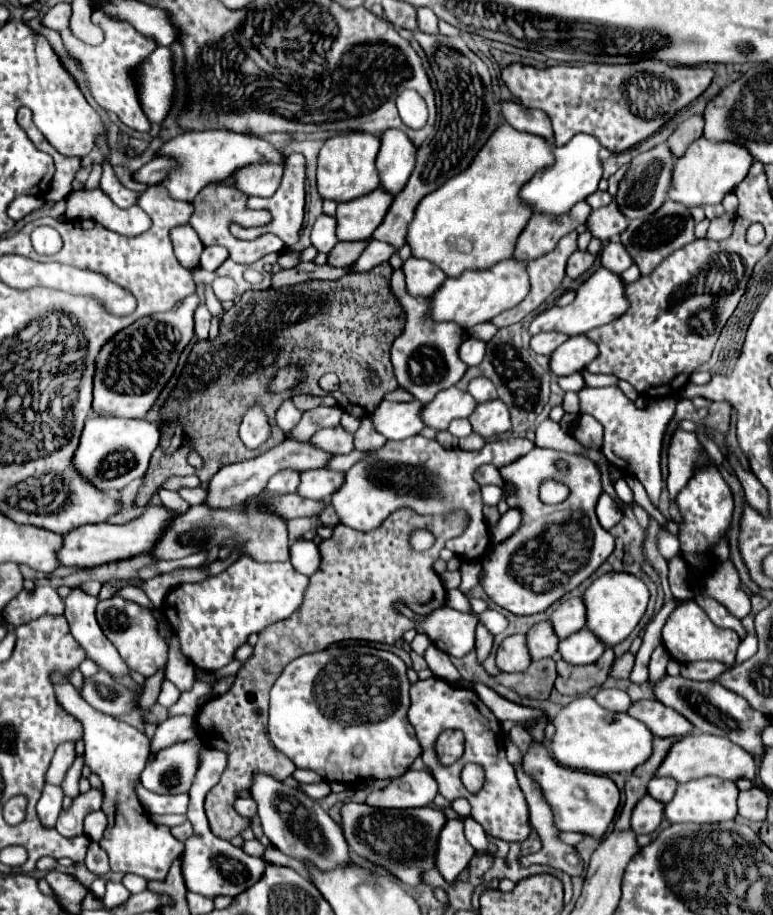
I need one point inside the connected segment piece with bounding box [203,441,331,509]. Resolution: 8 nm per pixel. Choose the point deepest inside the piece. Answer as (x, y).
(234, 483)

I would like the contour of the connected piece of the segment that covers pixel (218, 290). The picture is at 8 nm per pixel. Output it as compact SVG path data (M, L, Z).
M219 277L213 281L213 293L219 301L233 301L237 297L237 285L229 277Z

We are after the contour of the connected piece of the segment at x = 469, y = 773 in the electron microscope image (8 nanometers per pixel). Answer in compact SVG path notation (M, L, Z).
M479 765L465 767L463 773L461 773L461 779L463 779L463 785L465 785L471 793L479 793L481 787L483 787L483 781L485 781L485 771L483 771L483 767L479 767Z

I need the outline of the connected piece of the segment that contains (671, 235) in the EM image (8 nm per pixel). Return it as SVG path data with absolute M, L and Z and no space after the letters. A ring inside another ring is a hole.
M665 201L655 213L643 217L643 219L633 219L629 223L629 227L619 235L619 241L631 255L633 263L639 267L641 275L649 275L665 257L669 257L673 251L677 251L683 245L693 241L693 237L695 237L693 225L695 223L685 205L675 205L673 201Z

